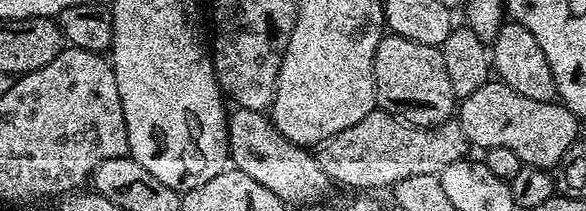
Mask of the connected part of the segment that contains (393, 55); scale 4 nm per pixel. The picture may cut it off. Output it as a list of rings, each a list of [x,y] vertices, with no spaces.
[[[383,35],[373,57],[373,74],[377,105],[409,125],[437,126],[455,111],[452,84],[449,83],[444,56],[437,46],[416,44],[398,35]]]

